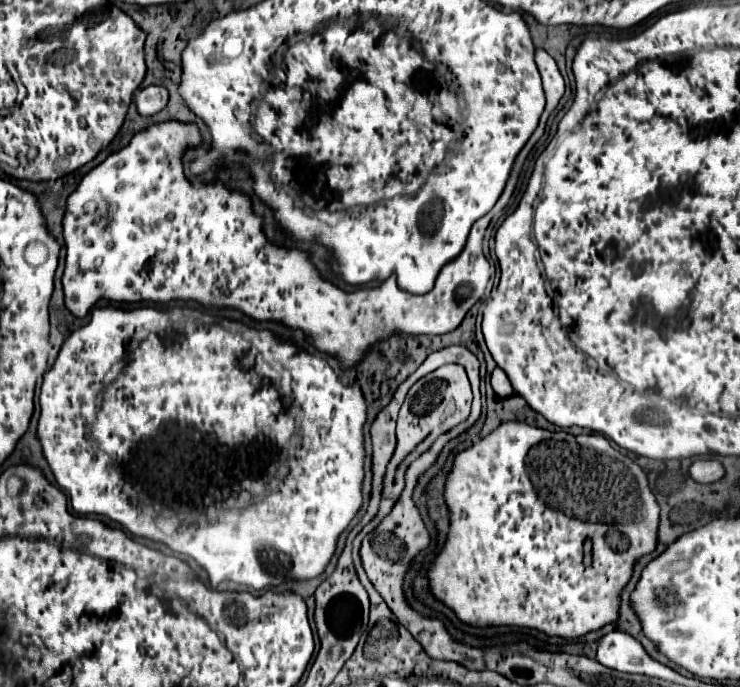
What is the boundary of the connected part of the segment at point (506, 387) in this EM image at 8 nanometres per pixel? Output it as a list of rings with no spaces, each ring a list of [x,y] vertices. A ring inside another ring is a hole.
[[[496,367],[494,371],[492,371],[492,389],[496,391],[496,395],[500,395],[500,397],[510,397],[510,395],[514,395],[514,389],[512,389],[512,385],[510,385],[510,379],[506,377],[506,373],[500,369],[500,367]]]

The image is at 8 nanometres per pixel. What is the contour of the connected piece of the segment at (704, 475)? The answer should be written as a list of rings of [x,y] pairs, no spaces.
[[[694,459],[688,473],[698,483],[712,483],[712,481],[718,481],[724,475],[724,469],[716,459],[712,459],[712,461],[710,459]]]

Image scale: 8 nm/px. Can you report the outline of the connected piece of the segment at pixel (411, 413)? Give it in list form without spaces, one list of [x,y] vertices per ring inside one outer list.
[[[444,365],[444,367],[428,373],[426,377],[422,377],[420,381],[416,381],[412,385],[412,389],[408,391],[406,401],[400,409],[400,415],[398,415],[398,427],[396,427],[398,445],[396,445],[396,453],[394,453],[392,461],[388,463],[388,473],[384,477],[384,499],[382,499],[380,511],[376,515],[380,521],[392,511],[392,507],[396,505],[396,499],[400,499],[400,495],[404,491],[404,483],[396,483],[396,471],[398,471],[400,463],[428,435],[434,435],[438,439],[440,435],[444,435],[446,431],[450,431],[458,423],[466,421],[470,415],[470,405],[472,405],[470,381],[466,377],[464,367],[460,367],[460,365]]]

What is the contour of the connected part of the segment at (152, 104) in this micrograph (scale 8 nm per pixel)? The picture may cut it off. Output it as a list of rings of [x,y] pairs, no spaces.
[[[158,85],[138,89],[134,95],[134,103],[136,103],[136,109],[140,115],[144,115],[144,117],[156,115],[158,111],[162,111],[166,107],[168,91],[164,87],[158,87]]]

